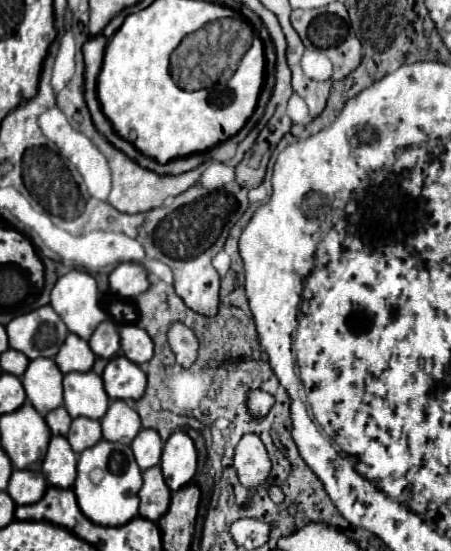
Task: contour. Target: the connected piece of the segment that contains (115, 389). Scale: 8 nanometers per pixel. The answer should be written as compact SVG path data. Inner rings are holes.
M115 356L105 366L103 382L111 400L139 400L145 392L147 376L129 358Z

